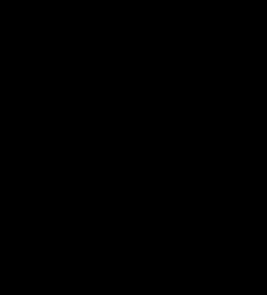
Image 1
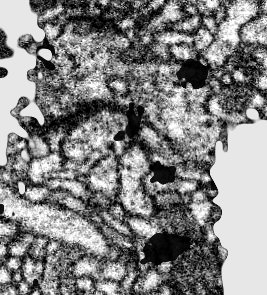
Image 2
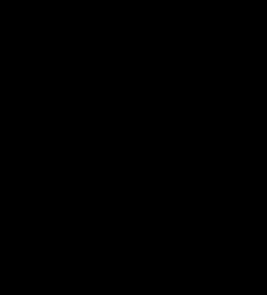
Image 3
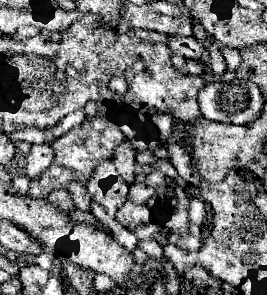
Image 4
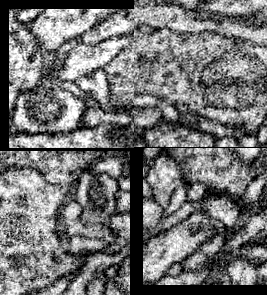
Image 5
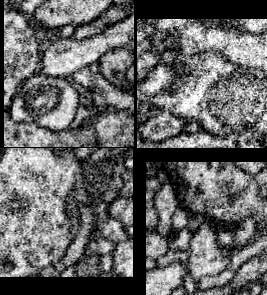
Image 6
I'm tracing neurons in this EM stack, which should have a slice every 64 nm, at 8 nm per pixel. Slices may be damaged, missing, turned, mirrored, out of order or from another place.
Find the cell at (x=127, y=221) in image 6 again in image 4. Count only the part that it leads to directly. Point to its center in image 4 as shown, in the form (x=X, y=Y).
(x=130, y=216)

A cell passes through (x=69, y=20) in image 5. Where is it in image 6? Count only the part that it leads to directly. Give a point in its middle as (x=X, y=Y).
(x=71, y=2)

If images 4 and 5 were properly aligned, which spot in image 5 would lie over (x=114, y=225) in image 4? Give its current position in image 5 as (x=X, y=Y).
(x=161, y=214)

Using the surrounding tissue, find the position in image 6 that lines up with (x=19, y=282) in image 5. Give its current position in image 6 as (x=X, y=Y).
(x=22, y=261)

